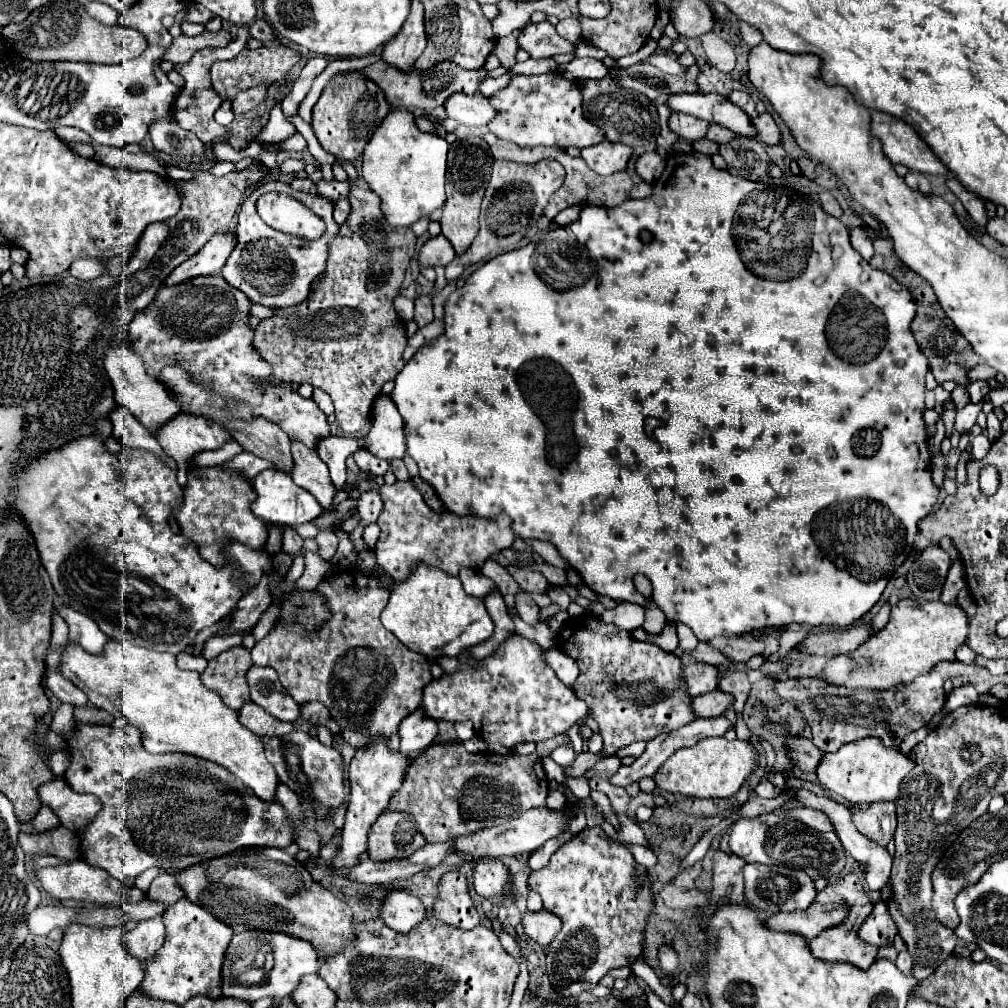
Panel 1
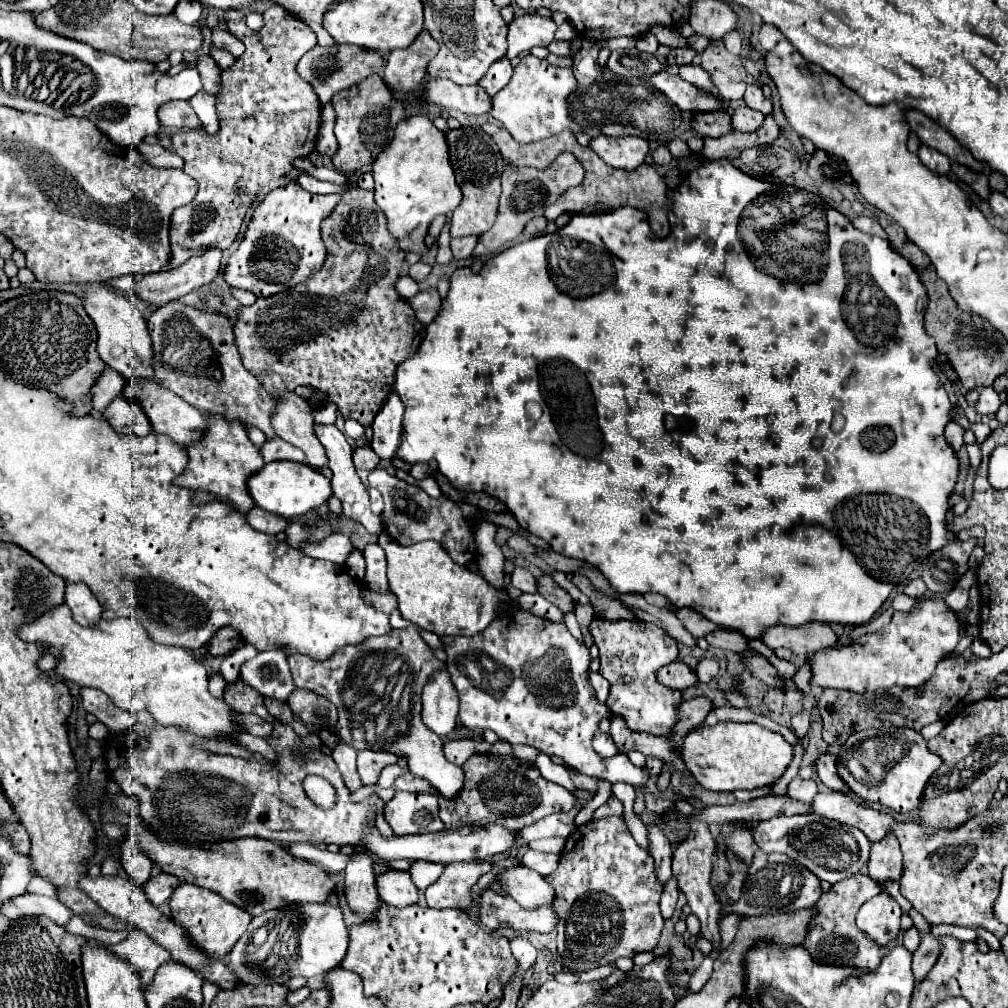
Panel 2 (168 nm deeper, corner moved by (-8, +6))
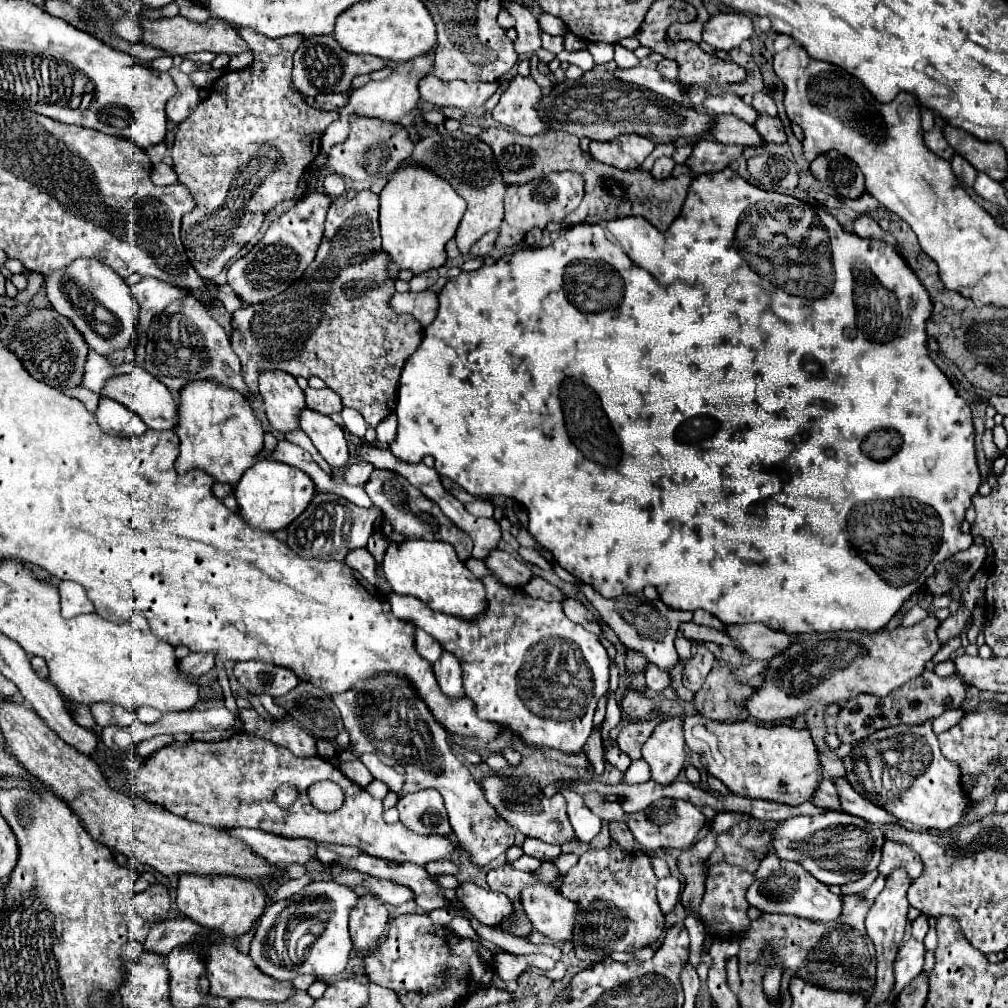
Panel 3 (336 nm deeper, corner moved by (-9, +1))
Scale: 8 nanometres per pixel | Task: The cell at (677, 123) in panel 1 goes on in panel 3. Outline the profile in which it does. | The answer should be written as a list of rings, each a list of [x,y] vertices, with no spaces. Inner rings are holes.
[[[731,114],[717,116],[717,122],[711,134],[715,136],[717,142],[723,142],[723,144],[737,144],[745,148],[757,148],[765,144],[761,134],[753,126],[749,126],[747,122],[741,122],[739,118],[733,118]]]

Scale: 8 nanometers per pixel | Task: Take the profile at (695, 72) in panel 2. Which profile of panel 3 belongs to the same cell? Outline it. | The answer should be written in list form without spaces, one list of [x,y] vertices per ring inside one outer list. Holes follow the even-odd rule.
[[[721,92],[721,94],[713,96],[713,98],[709,96],[705,100],[705,108],[711,110],[713,114],[733,114],[733,116],[745,120],[747,124],[755,124],[757,116],[759,116],[753,106],[745,104],[739,96],[731,94],[731,92]]]

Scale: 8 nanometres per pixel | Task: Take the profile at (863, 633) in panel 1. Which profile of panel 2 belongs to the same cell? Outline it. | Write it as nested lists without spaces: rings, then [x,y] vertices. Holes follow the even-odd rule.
[[[806,623],[800,627],[776,625],[762,635],[762,641],[772,649],[788,647],[796,655],[808,657],[824,647],[836,645],[838,637],[828,623]]]

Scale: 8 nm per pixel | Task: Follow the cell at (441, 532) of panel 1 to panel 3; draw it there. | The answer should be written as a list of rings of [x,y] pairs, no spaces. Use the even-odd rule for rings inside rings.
[[[373,470],[365,484],[365,492],[373,500],[373,504],[383,512],[381,530],[389,540],[393,540],[393,542],[415,540],[415,538],[417,540],[443,540],[443,542],[449,542],[455,546],[455,550],[463,562],[471,558],[473,542],[471,542],[469,534],[461,528],[453,526],[453,522],[439,510],[439,506],[435,502],[431,502],[421,490],[411,486],[397,472]]]

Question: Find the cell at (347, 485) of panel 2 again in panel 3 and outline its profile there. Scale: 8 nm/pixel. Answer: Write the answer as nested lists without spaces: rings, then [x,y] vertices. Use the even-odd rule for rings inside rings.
[[[301,408],[299,426],[311,438],[319,454],[329,462],[329,466],[347,466],[349,450],[343,436],[343,428],[339,424],[335,424],[329,416],[317,410]]]

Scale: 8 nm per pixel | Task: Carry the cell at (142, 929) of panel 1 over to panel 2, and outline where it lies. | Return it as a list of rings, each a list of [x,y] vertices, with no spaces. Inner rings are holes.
[[[134,929],[122,943],[112,945],[112,951],[138,967],[142,985],[148,985],[148,981],[152,981],[156,969],[164,961],[172,959],[172,955],[164,947],[160,947],[156,941],[152,941],[150,935],[146,935],[140,929]]]

